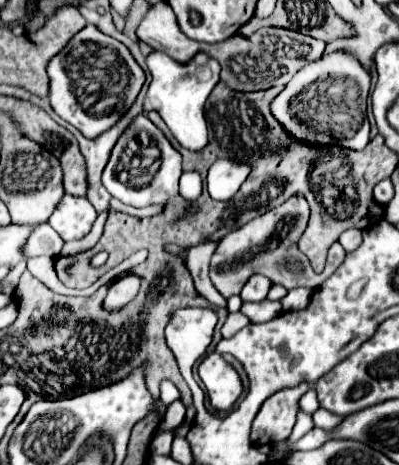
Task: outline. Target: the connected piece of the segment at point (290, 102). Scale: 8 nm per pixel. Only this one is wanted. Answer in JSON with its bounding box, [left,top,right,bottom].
[271,51,371,151]

